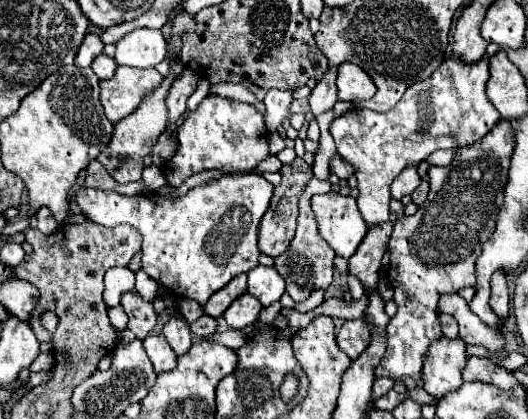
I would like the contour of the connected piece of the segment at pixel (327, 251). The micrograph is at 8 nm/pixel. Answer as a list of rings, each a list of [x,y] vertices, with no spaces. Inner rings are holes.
[[[313,177],[309,181],[307,189],[303,191],[303,195],[299,199],[299,225],[297,225],[295,239],[291,241],[287,251],[275,259],[275,269],[285,279],[287,293],[297,303],[305,301],[317,289],[325,291],[333,281],[333,255],[335,253],[331,251],[331,247],[327,247],[327,243],[323,243],[323,237],[317,231],[317,223],[315,223],[315,217],[313,217],[313,211],[311,211],[311,197],[315,193],[327,193],[327,191],[331,191],[329,181],[319,181],[317,177]]]

